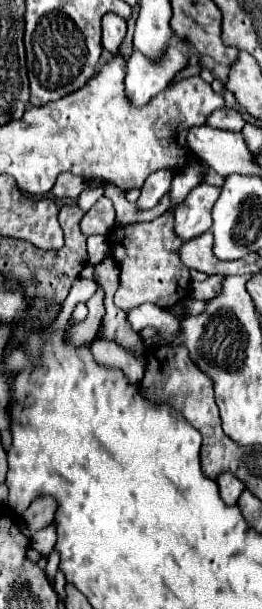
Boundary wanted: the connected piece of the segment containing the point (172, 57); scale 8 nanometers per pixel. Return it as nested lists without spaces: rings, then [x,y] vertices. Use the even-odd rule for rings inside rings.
[[[171,45],[167,57],[159,61],[159,65],[151,65],[147,57],[143,57],[139,51],[133,51],[125,69],[125,97],[133,107],[147,105],[157,93],[167,89],[167,83],[177,71],[183,69],[185,63],[187,55],[175,45]]]

